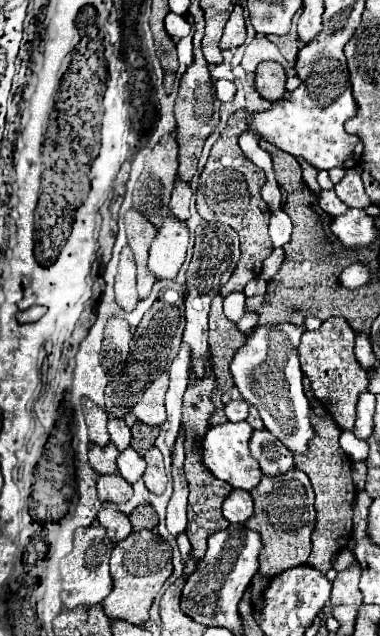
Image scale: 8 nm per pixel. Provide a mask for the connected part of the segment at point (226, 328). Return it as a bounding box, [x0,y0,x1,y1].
[210,294,246,426]

